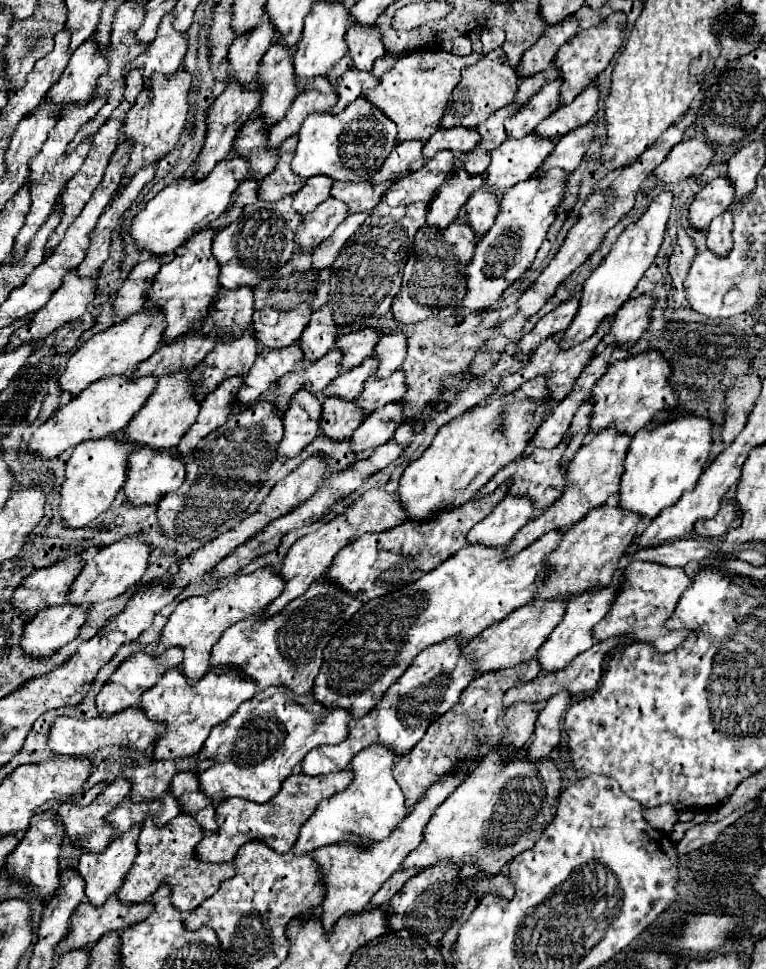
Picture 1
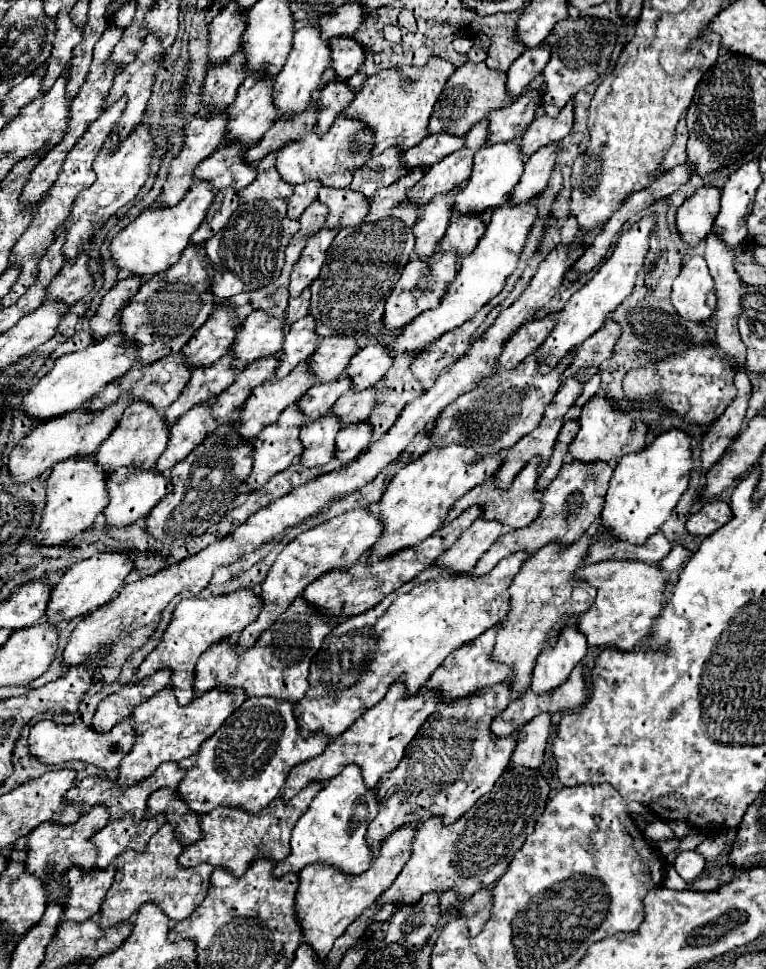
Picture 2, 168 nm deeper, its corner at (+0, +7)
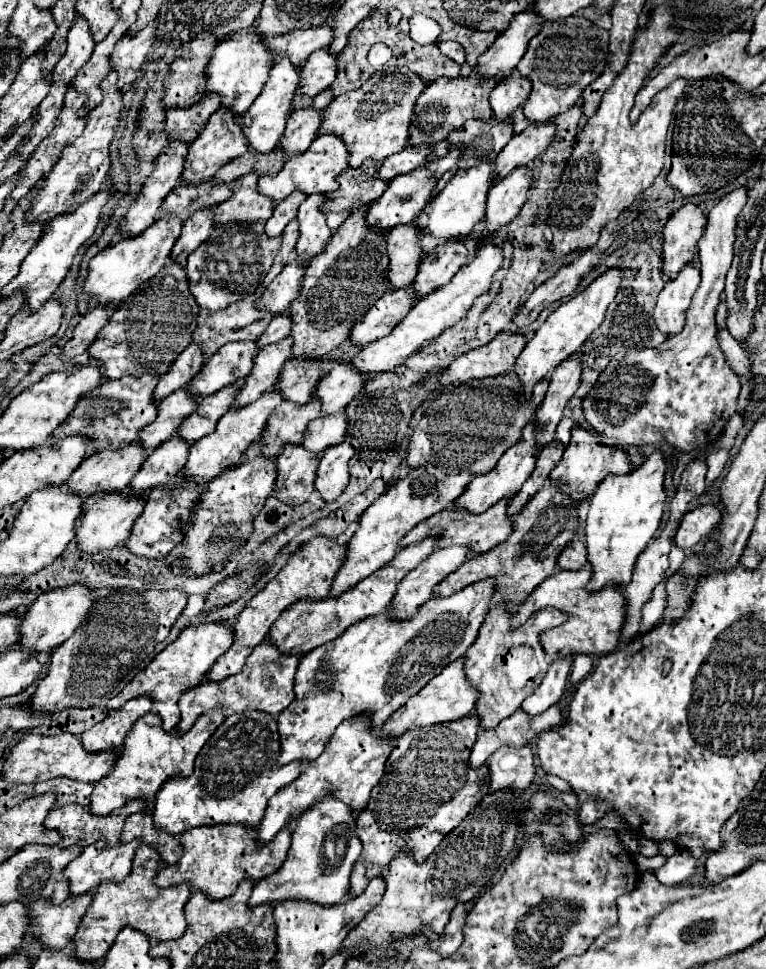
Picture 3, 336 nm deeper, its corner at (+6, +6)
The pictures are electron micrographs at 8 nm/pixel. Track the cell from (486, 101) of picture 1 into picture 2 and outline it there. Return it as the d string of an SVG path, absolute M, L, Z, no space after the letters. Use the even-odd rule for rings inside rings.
M472 63L458 67L454 75L448 79L438 103L434 105L428 131L430 133L452 133L464 137L472 125L486 119L490 111L504 107L508 93L506 93L506 73L498 69L490 69L486 63Z

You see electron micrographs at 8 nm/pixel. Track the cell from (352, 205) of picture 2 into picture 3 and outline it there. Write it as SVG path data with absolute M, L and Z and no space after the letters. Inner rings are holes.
M310 194L298 208L296 220L300 224L300 238L296 244L296 252L302 266L306 266L316 254L320 254L332 236L330 228L326 226L324 214L318 210L324 200L326 198L322 194Z

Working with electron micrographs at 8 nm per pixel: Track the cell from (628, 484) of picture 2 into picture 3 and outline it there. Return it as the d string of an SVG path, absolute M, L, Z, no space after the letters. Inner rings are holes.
M656 450L638 470L624 476L608 476L598 486L596 494L590 500L590 512L586 518L584 532L588 546L588 562L592 566L592 578L586 584L586 590L590 594L606 586L624 588L630 582L634 562L654 538L654 532L658 530L662 518L662 508L666 500L664 472L666 464L662 452Z

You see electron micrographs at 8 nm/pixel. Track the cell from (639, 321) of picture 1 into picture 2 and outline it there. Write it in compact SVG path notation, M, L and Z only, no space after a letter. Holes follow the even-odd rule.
M608 319L604 323L604 329L600 329L600 333L594 333L592 337L588 337L588 341L584 341L584 345L580 345L576 349L576 357L572 361L572 365L564 371L562 381L570 375L576 375L582 383L586 383L598 369L598 365L612 357L616 339L620 339L622 329L618 327L618 323L614 319Z

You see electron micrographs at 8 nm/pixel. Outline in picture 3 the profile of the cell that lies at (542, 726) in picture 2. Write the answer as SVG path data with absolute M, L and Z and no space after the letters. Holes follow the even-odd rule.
M532 746L500 748L488 762L488 792L498 790L524 790L534 778L534 754Z

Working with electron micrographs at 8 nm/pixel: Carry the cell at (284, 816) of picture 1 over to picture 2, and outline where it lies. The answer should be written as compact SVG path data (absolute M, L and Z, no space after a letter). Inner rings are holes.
M314 781L312 785L306 785L304 789L300 789L300 793L296 793L288 801L284 801L282 797L276 797L276 801L272 801L272 805L268 805L268 809L262 809L260 813L244 813L240 809L212 809L212 813L206 813L200 817L204 837L188 845L178 857L178 863L182 867L210 863L214 867L226 867L234 875L242 875L248 863L254 859L260 859L260 857L266 857L272 861L286 859L290 853L290 831L320 789L322 789L322 783Z

